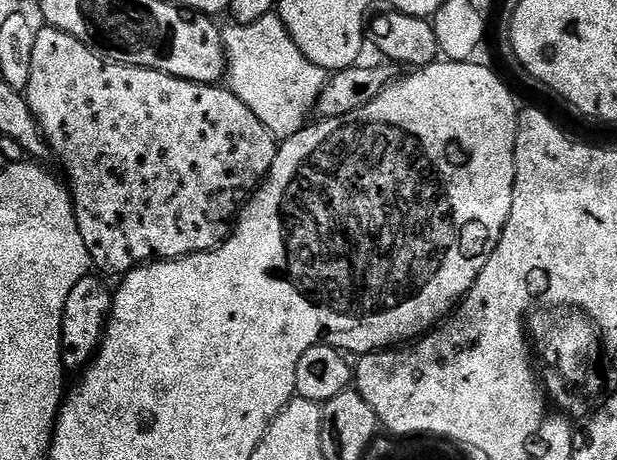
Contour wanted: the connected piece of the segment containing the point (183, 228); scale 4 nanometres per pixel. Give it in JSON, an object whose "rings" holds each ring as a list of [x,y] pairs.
{"rings":[[[44,28],[37,29],[35,52],[31,55],[31,79],[23,92],[33,112],[33,118],[37,121],[37,128],[45,137],[45,142],[49,144],[52,156],[54,158],[57,156],[61,160],[61,165],[69,176],[73,213],[77,217],[77,226],[83,235],[83,243],[87,243],[92,268],[102,269],[97,270],[102,274],[124,275],[140,265],[150,264],[154,259],[174,261],[176,257],[188,257],[190,253],[210,253],[212,249],[222,245],[232,233],[246,201],[261,188],[261,182],[268,177],[279,148],[268,127],[259,123],[255,111],[248,109],[228,87],[197,85],[194,81],[179,79],[143,67],[115,65],[92,53],[83,43],[79,43],[79,39],[67,35],[63,30]]]}

